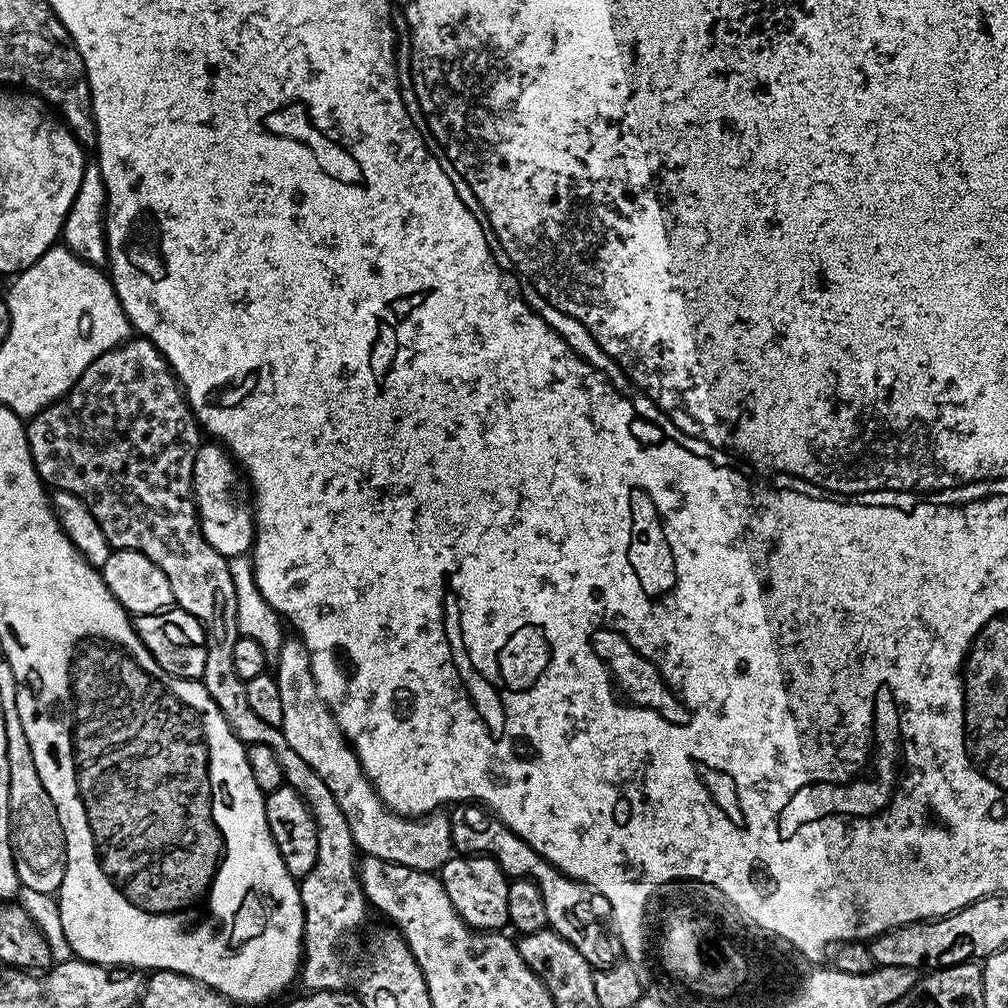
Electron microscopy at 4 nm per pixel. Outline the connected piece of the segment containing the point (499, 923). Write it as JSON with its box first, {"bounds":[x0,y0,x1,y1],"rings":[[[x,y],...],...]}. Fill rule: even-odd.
{"bounds":[438,854,509,932],"rings":[[[456,854],[445,862],[438,873],[446,894],[450,894],[450,902],[454,902],[454,910],[471,928],[479,932],[499,932],[508,924],[506,914],[506,894],[509,877],[489,856],[475,854]]]}

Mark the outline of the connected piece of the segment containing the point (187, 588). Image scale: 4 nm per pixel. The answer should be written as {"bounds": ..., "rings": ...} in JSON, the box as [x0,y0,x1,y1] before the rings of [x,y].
{"bounds":[26,338,370,992],"rings":[[[129,338],[117,348],[111,348],[109,352],[94,358],[72,391],[31,417],[26,427],[32,461],[45,485],[82,498],[90,514],[98,518],[98,526],[102,526],[102,534],[106,534],[112,549],[129,548],[146,554],[146,558],[150,558],[150,562],[154,562],[154,566],[158,566],[158,570],[170,578],[175,607],[189,612],[204,627],[208,645],[202,683],[210,698],[214,698],[214,706],[222,710],[230,730],[245,746],[261,744],[274,750],[278,766],[282,766],[285,785],[295,790],[306,802],[316,823],[318,858],[310,874],[299,881],[300,901],[304,911],[304,958],[299,979],[302,984],[304,980],[305,989],[313,992],[343,989],[344,964],[340,961],[340,939],[347,932],[354,931],[363,922],[364,915],[370,912],[370,905],[364,899],[360,885],[358,849],[350,834],[350,822],[346,822],[346,814],[342,814],[326,782],[322,782],[321,776],[299,756],[290,742],[286,742],[281,728],[270,726],[270,722],[254,714],[250,701],[246,699],[246,681],[238,678],[234,671],[234,642],[238,635],[238,602],[234,594],[234,578],[230,578],[228,560],[218,554],[210,542],[204,540],[200,529],[196,500],[192,496],[192,471],[196,451],[202,443],[202,429],[184,396],[180,381],[168,367],[162,353],[149,340]]]}

